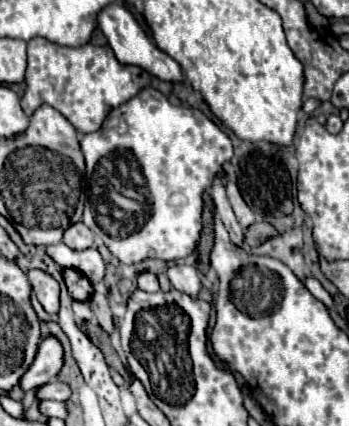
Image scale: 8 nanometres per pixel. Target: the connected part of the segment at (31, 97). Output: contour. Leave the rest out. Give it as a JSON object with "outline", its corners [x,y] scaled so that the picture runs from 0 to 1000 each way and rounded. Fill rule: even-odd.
{"outline":[[[103,87],[80,96],[80,162],[69,190],[74,218],[63,228],[63,256],[74,270],[92,270],[126,242],[166,256],[218,308],[269,312],[292,298],[321,256],[424,200],[424,171],[384,153],[350,153],[309,106],[275,110],[252,101],[235,110],[178,110]]]}

